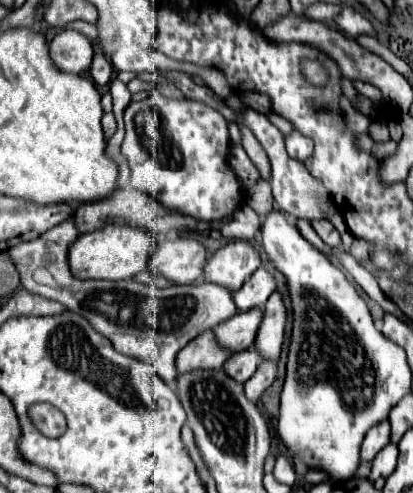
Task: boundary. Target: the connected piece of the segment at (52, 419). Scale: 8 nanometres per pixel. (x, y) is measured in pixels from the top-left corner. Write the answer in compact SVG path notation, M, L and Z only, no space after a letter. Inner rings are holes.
M47 403L31 405L29 417L31 417L33 425L41 433L45 433L45 437L59 437L65 431L65 417L53 405L47 405Z

